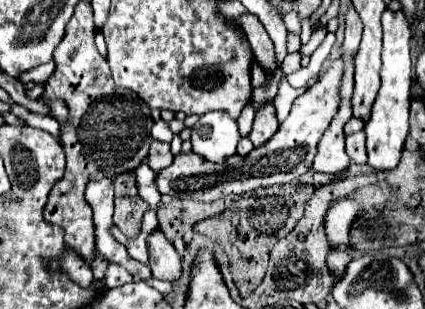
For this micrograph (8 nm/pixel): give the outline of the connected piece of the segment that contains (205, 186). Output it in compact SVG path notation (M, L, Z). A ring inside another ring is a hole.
M337 59L327 69L327 75L321 75L321 79L311 89L307 89L303 95L295 99L291 113L281 123L279 131L263 147L253 149L245 157L233 155L223 165L215 165L205 163L205 159L201 159L197 153L175 155L173 163L155 175L159 193L169 195L173 199L199 199L211 203L225 195L243 195L257 187L281 185L299 179L311 169L313 157L317 155L317 143L339 111L341 77L343 77L343 59Z

